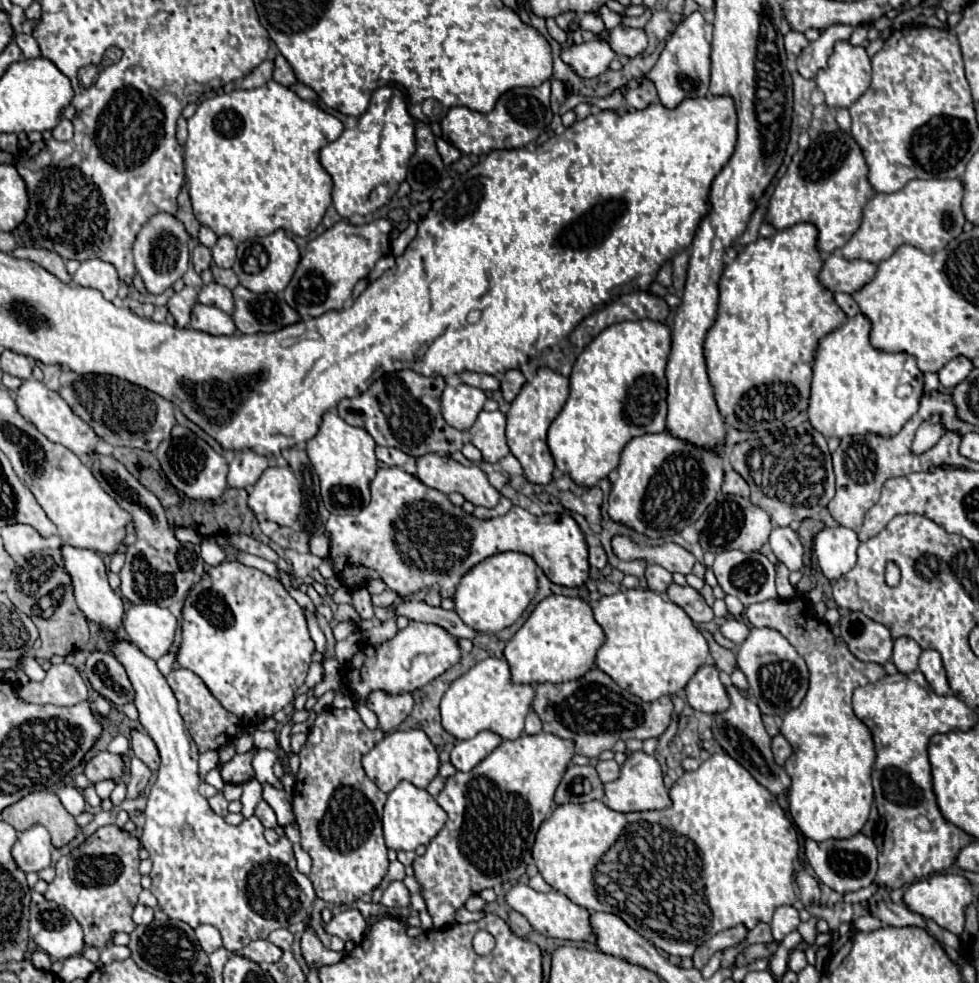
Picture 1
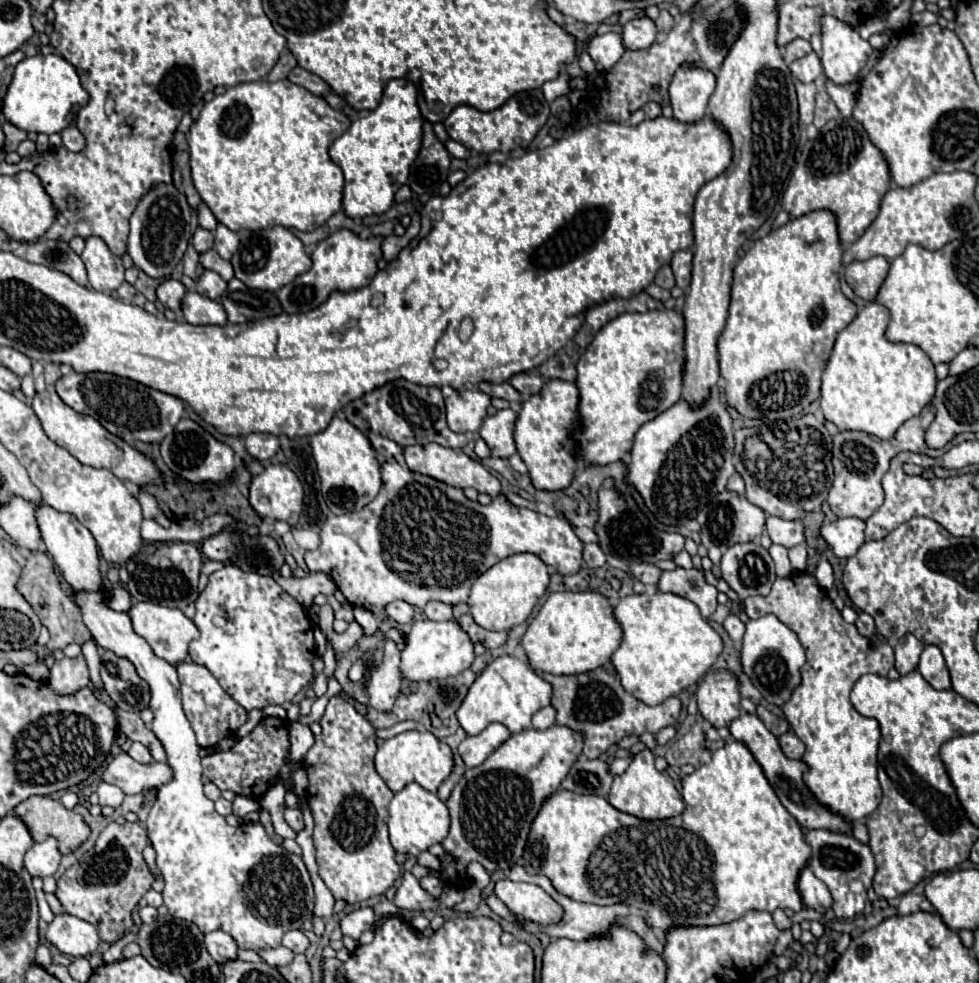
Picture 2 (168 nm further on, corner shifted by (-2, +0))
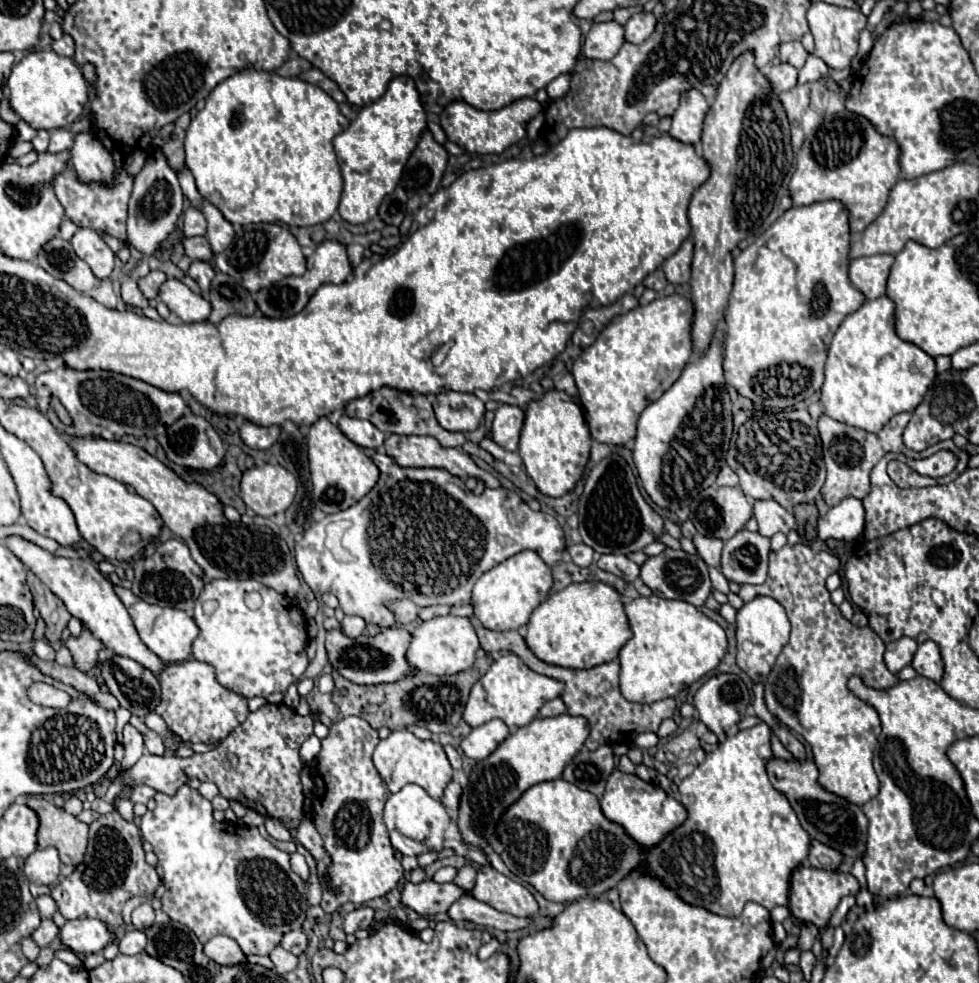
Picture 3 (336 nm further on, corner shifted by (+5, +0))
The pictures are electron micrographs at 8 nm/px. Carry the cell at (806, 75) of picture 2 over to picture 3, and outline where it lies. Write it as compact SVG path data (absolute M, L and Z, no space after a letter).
M776 64L776 66L766 66L762 70L764 74L768 74L768 80L772 82L772 86L776 86L776 90L790 90L792 86L796 86L798 82L798 70L792 64Z

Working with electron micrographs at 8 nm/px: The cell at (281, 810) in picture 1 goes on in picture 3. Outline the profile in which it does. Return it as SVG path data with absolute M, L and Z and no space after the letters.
M306 818L300 822L300 826L296 828L296 842L300 842L306 850L312 852L314 860L316 860L316 868L318 868L318 876L320 880L324 880L324 866L328 866L328 854L324 854L324 846L322 846L322 838L316 832L314 824Z

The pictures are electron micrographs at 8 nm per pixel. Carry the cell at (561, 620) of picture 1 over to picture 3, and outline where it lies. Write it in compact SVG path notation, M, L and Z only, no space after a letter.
M602 582L570 584L548 596L530 616L526 644L546 664L562 668L592 668L618 656L620 646L632 636L620 594Z

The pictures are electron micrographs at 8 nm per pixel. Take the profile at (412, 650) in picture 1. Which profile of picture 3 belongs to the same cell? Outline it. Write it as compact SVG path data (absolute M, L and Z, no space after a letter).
M448 614L422 622L412 630L412 640L406 652L406 660L410 666L414 666L420 672L428 672L434 676L448 676L468 670L474 664L478 648L480 642L476 638L476 632L472 630L472 622L468 618L458 618Z

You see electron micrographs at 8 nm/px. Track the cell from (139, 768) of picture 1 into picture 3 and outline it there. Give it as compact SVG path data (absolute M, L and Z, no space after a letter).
M126 724L126 728L124 728L124 760L120 762L120 766L136 764L142 754L144 754L142 734L134 726Z

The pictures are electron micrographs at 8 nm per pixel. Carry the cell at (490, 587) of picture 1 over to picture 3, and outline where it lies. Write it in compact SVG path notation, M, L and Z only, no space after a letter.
M532 550L518 552L508 560L500 562L492 570L484 572L472 588L472 608L474 616L488 630L518 630L524 626L532 610L548 596L552 586L552 572L546 562Z

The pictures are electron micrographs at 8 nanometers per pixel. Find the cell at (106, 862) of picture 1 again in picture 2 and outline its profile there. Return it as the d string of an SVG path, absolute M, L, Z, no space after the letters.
M109 822L99 834L91 858L73 864L57 880L55 896L63 904L65 912L95 924L103 942L113 944L133 928L131 910L141 896L151 890L155 878L143 860L143 848L147 842L147 830L141 824Z

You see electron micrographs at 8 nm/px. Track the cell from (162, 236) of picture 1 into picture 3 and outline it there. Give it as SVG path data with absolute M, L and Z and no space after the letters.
M156 152L146 162L144 170L140 170L140 174L136 176L132 198L128 202L128 222L126 222L128 246L134 246L144 258L152 258L166 242L166 238L176 230L178 218L182 214L182 204L184 196L178 184L178 176L168 166L168 162L164 162L164 156Z

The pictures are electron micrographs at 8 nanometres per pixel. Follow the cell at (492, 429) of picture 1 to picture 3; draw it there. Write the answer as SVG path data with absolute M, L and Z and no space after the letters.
M502 404L496 410L494 422L490 426L490 438L498 446L502 446L504 450L516 452L518 450L518 438L520 438L522 422L524 422L524 410L522 408Z

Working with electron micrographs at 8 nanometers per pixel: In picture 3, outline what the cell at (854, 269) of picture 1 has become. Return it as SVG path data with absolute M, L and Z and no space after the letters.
M888 254L864 256L850 262L848 276L854 288L858 288L866 300L880 298L886 292L886 278L894 258Z

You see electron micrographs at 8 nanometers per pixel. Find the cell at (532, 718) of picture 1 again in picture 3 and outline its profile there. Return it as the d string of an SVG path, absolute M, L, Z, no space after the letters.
M554 698L554 700L546 702L546 704L540 708L540 712L538 712L536 718L554 718L554 716L560 716L560 714L564 714L564 712L566 712L566 710L564 710L564 702L562 702L560 698Z

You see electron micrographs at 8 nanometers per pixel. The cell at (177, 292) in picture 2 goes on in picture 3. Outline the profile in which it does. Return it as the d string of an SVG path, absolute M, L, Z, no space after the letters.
M152 270L148 276L144 276L144 278L140 278L140 290L142 290L142 294L148 298L148 300L152 300L152 298L158 298L158 290L160 290L160 286L166 282L166 274L162 272L162 270Z

